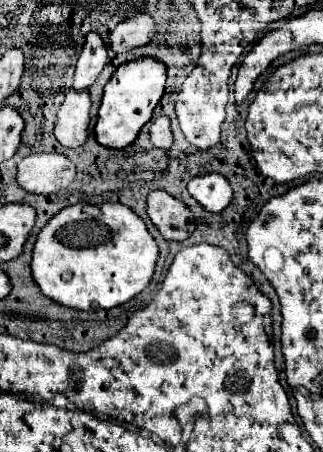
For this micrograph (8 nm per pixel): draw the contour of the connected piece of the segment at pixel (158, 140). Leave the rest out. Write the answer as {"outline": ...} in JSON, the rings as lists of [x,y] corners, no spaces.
{"outline":[[[156,117],[150,125],[150,141],[152,145],[172,145],[174,137],[170,131],[170,119],[168,117]]]}

